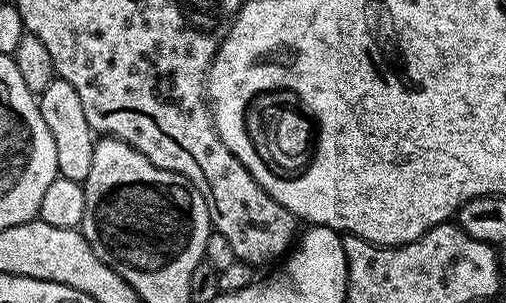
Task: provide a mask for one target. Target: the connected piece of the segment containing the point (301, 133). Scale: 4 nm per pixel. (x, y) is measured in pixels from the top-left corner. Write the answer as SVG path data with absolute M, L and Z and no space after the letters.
M280 93L266 95L256 103L256 113L254 113L256 121L252 123L250 139L256 141L262 159L268 163L266 169L268 169L269 174L275 178L285 179L285 181L295 181L298 177L303 177L304 173L314 166L322 145L323 126L320 124L318 116L314 115L312 111L304 109L302 103L305 101L300 101L296 97L282 97Z

